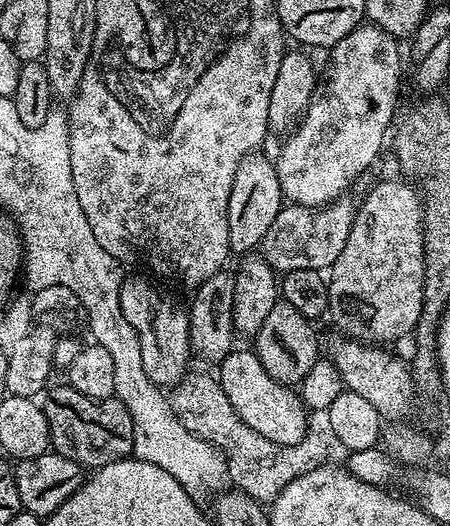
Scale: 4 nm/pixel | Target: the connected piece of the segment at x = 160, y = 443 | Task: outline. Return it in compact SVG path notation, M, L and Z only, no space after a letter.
M112 283L103 293L107 309L91 309L87 317L91 320L91 333L95 336L92 338L113 357L114 400L120 401L125 411L129 411L129 419L133 423L134 456L140 461L161 467L161 471L169 471L169 475L173 475L173 479L177 479L177 483L181 483L185 490L222 490L228 480L227 462L223 454L208 441L202 441L184 429L183 424L175 420L175 412L164 390L146 377L141 355L137 351L135 331L121 313L118 291L118 284Z

